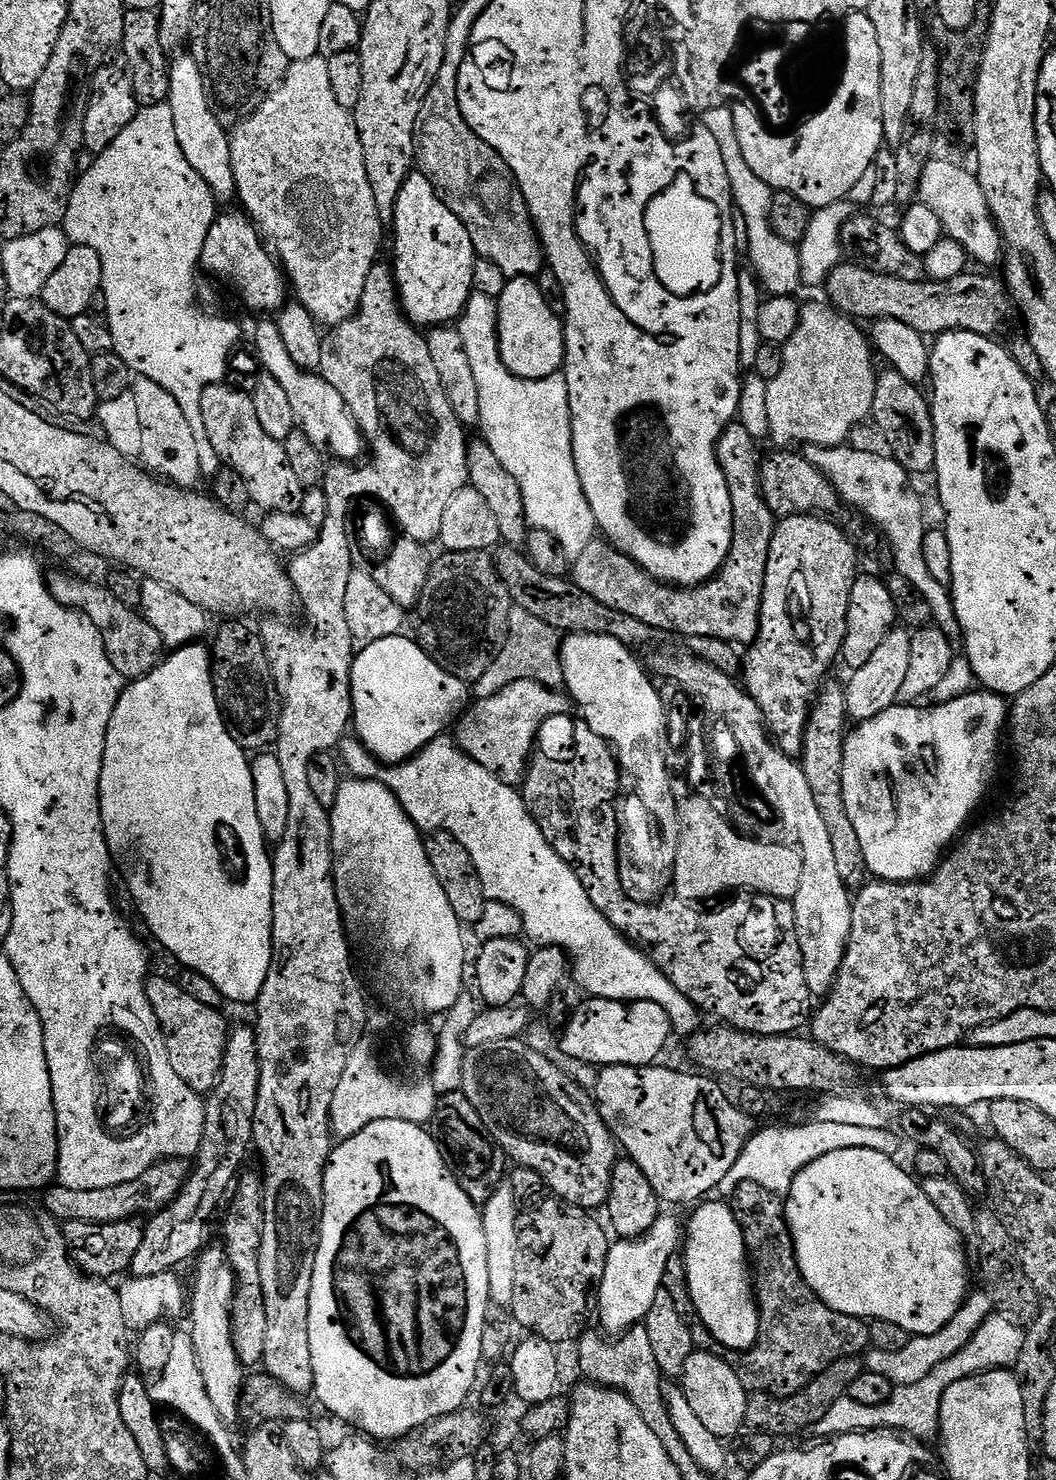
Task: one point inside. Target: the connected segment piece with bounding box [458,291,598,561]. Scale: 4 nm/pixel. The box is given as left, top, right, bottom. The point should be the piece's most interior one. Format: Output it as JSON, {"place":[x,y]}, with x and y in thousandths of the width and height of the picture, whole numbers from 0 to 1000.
{"place":[499,286]}

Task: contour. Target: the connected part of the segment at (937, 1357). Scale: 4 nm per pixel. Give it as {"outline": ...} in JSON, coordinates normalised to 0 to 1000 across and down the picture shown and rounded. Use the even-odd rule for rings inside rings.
{"outline":[[[930,872],[918,872],[907,888],[903,888],[903,891],[900,891],[900,893],[896,893],[892,899],[876,903],[864,903],[858,907],[858,909],[854,909],[854,912],[849,914],[826,911],[820,916],[821,926],[835,928],[835,931],[843,931],[845,936],[850,938],[871,934],[873,931],[877,931],[877,928],[881,928],[881,926],[884,926],[884,923],[888,923],[888,920],[896,920],[896,918],[907,915],[907,912],[911,912],[911,909],[915,909],[915,907],[919,907],[919,904],[926,901],[926,896],[930,896],[930,893],[934,893],[934,891],[940,889],[938,874]]]}

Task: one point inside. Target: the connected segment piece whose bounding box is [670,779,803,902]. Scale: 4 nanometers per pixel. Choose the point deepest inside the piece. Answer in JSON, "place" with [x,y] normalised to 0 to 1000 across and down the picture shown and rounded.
{"place":[675,578]}

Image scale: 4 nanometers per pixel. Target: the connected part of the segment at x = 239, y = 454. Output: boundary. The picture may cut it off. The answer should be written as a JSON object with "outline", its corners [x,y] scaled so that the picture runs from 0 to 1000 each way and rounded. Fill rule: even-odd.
{"outline":[[[216,258],[200,259],[191,266],[191,283],[195,285],[199,301],[203,301],[209,311],[233,326],[241,343],[250,343],[251,347],[283,346],[290,332],[288,327],[282,326],[282,320],[275,316],[268,299],[248,291],[248,285],[244,285],[241,272],[234,264],[231,266]]]}

